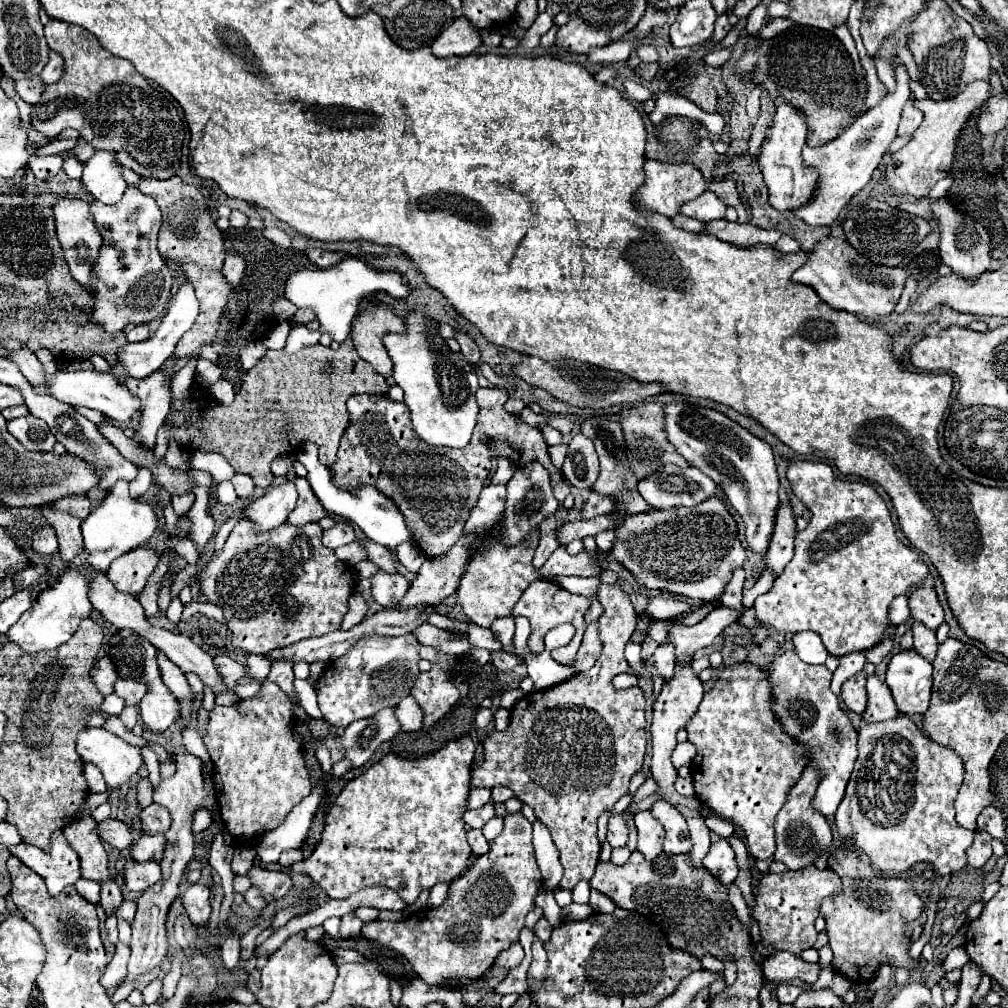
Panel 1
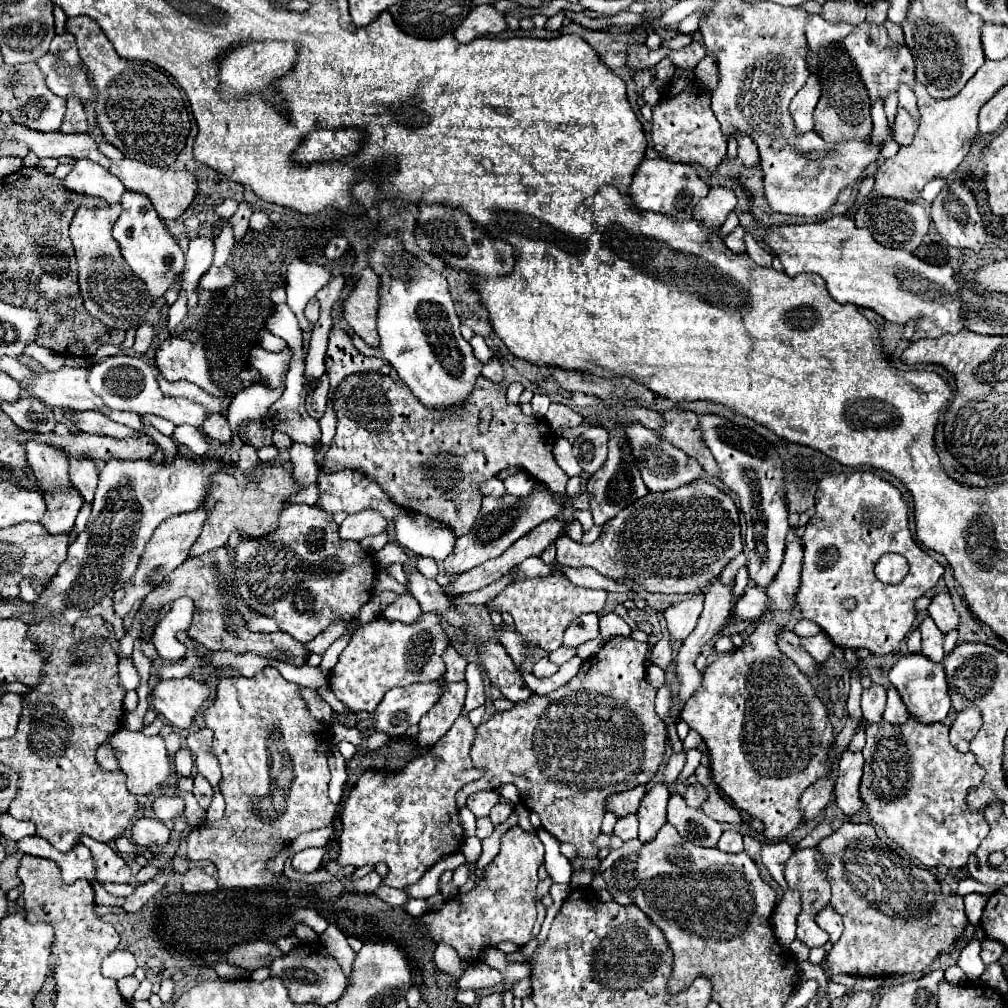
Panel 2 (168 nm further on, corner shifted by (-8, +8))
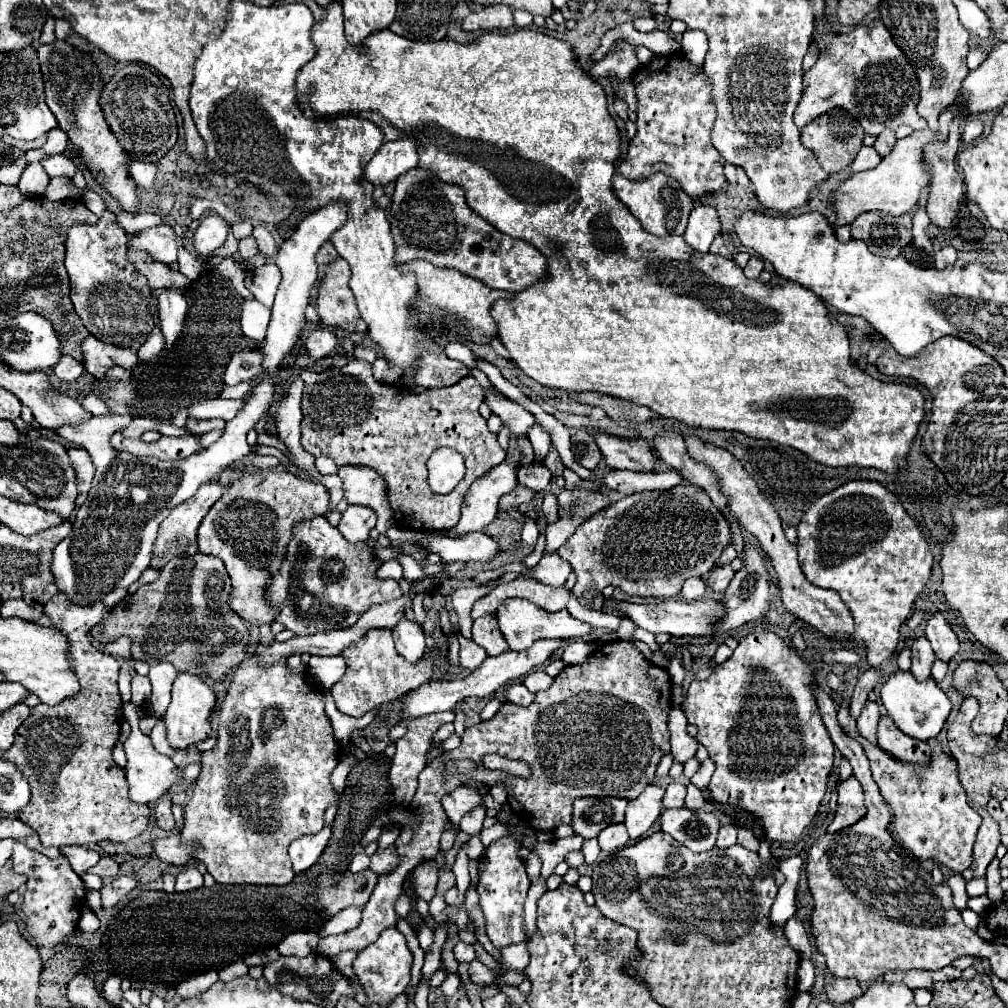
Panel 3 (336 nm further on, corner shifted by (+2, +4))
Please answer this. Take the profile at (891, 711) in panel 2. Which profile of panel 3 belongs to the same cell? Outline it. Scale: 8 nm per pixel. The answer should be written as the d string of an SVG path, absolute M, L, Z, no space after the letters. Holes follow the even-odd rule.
M884 716L878 724L878 746L902 762L912 762L920 766L930 764L930 746L922 740L914 740L902 734L894 726L890 716Z

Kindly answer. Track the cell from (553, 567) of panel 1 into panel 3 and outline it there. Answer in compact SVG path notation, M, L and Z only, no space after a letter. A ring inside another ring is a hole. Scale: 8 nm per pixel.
M682 484L662 492L640 492L612 502L606 510L594 514L594 518L586 520L564 546L558 548L558 554L572 566L578 582L574 586L574 594L580 602L582 590L586 586L594 586L602 590L604 586L616 586L628 596L662 596L672 598L682 590L684 580L700 574L710 574L716 568L716 560L722 550L730 544L730 524L714 508L710 496L694 486Z

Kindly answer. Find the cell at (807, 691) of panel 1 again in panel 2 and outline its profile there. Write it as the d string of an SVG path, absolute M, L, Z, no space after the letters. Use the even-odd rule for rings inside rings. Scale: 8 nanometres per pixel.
M846 750L840 760L840 778L836 780L836 804L844 814L854 814L862 808L862 800L858 794L860 778L862 778L864 758L860 752Z

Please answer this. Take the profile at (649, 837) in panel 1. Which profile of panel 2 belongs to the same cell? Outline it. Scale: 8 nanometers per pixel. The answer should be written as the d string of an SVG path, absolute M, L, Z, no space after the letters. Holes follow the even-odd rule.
M656 784L650 788L640 802L638 818L640 818L640 842L652 842L658 834L658 830L666 824L666 804L668 804L670 792L664 784Z

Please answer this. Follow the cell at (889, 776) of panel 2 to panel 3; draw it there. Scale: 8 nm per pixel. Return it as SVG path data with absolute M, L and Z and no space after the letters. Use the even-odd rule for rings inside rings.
M840 708L838 722L844 728L844 732L858 740L870 760L872 778L880 788L882 798L892 808L894 814L894 828L892 834L896 834L902 844L920 860L932 858L938 864L964 872L972 864L972 846L976 840L978 826L982 818L970 808L966 800L966 792L958 780L958 766L956 760L946 756L938 744L936 738L928 740L932 746L932 764L930 766L918 766L918 764L904 764L894 760L890 754L880 750L876 744L870 744L862 740L862 736L856 730L856 720L850 718L848 708Z

